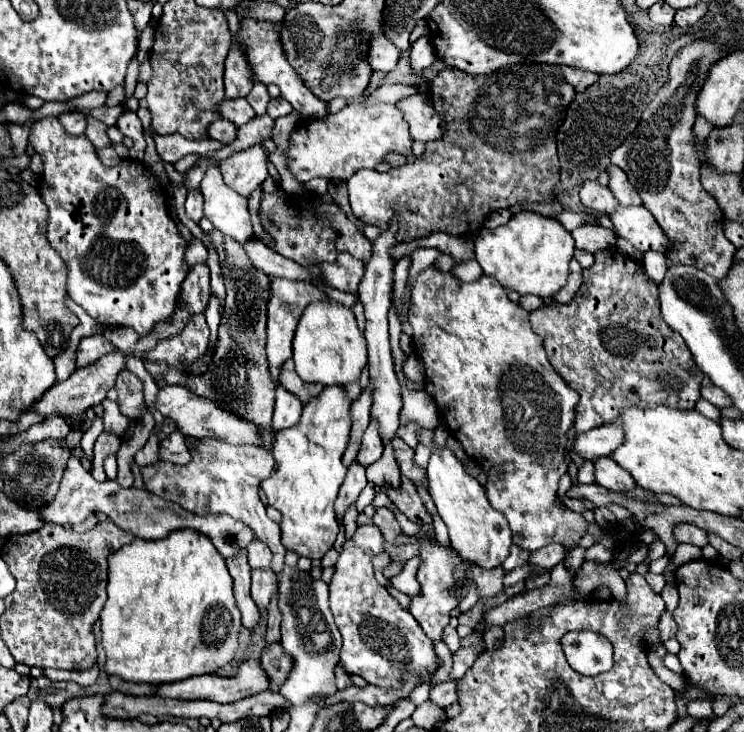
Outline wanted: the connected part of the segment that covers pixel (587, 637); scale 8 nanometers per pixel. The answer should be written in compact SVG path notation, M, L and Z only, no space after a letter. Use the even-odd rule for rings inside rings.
M569 631L561 637L567 663L581 675L599 675L613 667L613 645L595 631Z

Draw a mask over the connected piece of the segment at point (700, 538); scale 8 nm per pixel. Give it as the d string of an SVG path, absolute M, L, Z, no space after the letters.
M679 523L673 527L673 537L677 543L691 543L697 547L705 547L707 545L707 533L695 525L689 523Z

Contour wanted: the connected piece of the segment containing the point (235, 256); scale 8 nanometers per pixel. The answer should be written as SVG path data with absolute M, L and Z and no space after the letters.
M225 237L223 249L227 255L227 271L223 273L223 281L229 291L229 315L223 317L225 323L219 325L219 339L215 345L215 355L209 363L209 371L201 377L193 377L163 362L144 362L144 365L159 389L167 385L183 385L201 397L213 399L219 407L225 407L227 411L255 423L263 431L263 449L271 449L275 439L275 431L271 429L271 415L277 389L269 375L265 357L265 321L267 301L271 297L271 277L251 265L243 245L235 239Z

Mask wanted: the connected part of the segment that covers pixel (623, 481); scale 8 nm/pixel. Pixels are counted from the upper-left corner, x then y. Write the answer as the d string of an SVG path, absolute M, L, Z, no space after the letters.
M601 457L595 461L595 481L605 489L619 493L627 493L637 487L631 473L623 471L621 465L617 465L611 457Z

